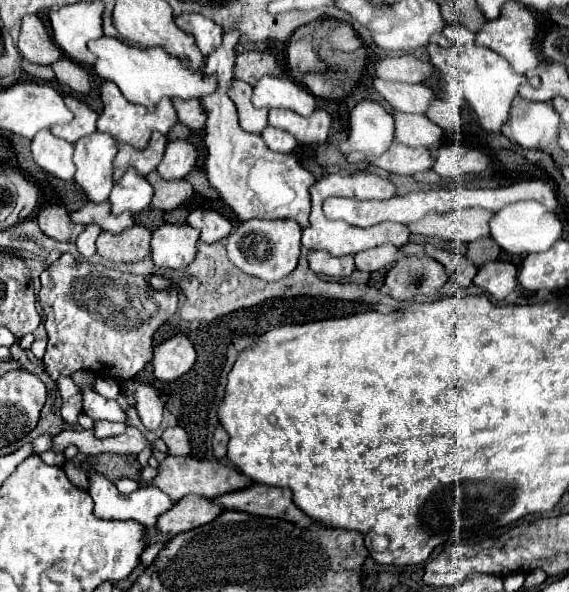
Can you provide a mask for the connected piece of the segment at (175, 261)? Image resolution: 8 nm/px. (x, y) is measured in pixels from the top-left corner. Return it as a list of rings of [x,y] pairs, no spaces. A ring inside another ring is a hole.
[[[164,223],[152,237],[152,261],[156,267],[184,269],[196,257],[198,229],[190,225]]]

